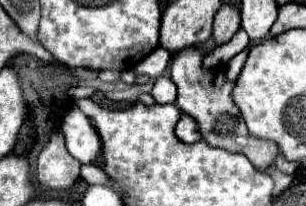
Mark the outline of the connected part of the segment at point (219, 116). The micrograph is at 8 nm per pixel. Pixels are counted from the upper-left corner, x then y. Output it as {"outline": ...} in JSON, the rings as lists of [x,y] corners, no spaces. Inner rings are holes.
{"outline":[[[185,49],[181,53],[177,53],[173,65],[171,65],[171,79],[177,85],[177,107],[185,113],[189,113],[197,123],[199,123],[199,131],[205,135],[203,139],[211,145],[211,147],[219,147],[219,149],[227,149],[227,151],[235,151],[235,153],[243,153],[257,169],[265,171],[267,167],[273,165],[275,157],[277,157],[277,145],[273,141],[263,141],[257,137],[249,137],[247,129],[245,129],[245,121],[239,113],[239,109],[235,107],[233,99],[231,99],[231,89],[233,83],[225,81],[225,71],[205,71],[201,69],[201,59],[203,53],[197,49]]]}

